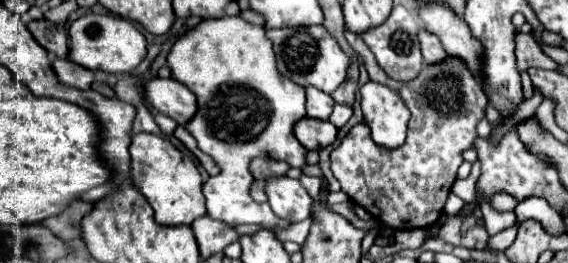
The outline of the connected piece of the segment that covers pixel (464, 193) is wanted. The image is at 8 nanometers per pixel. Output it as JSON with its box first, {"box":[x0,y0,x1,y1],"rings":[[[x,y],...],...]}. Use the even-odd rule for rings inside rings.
{"box":[451,161,481,203],"rings":[[[475,161],[470,175],[466,179],[456,179],[452,186],[451,191],[466,203],[473,203],[475,201],[476,181],[481,173],[480,167],[480,161]]]}

